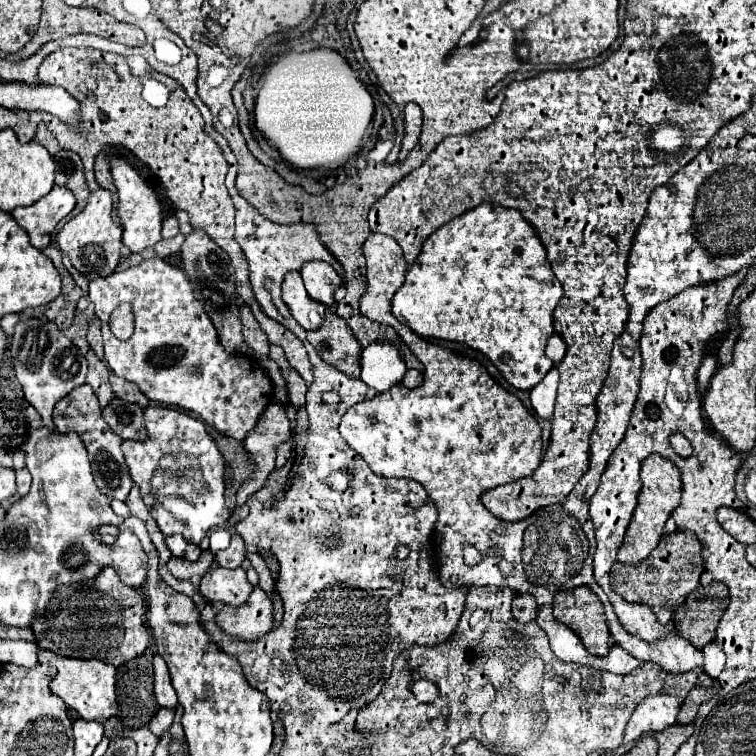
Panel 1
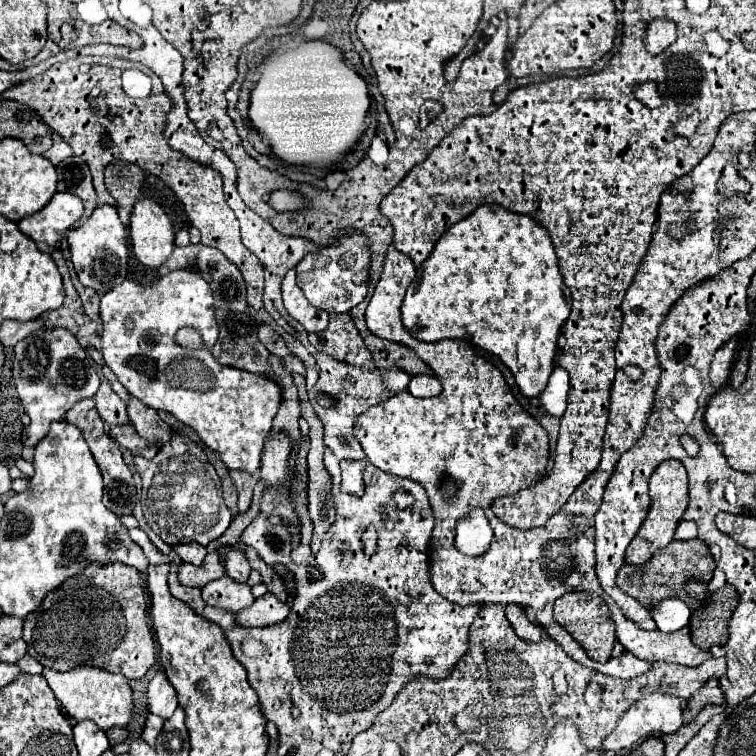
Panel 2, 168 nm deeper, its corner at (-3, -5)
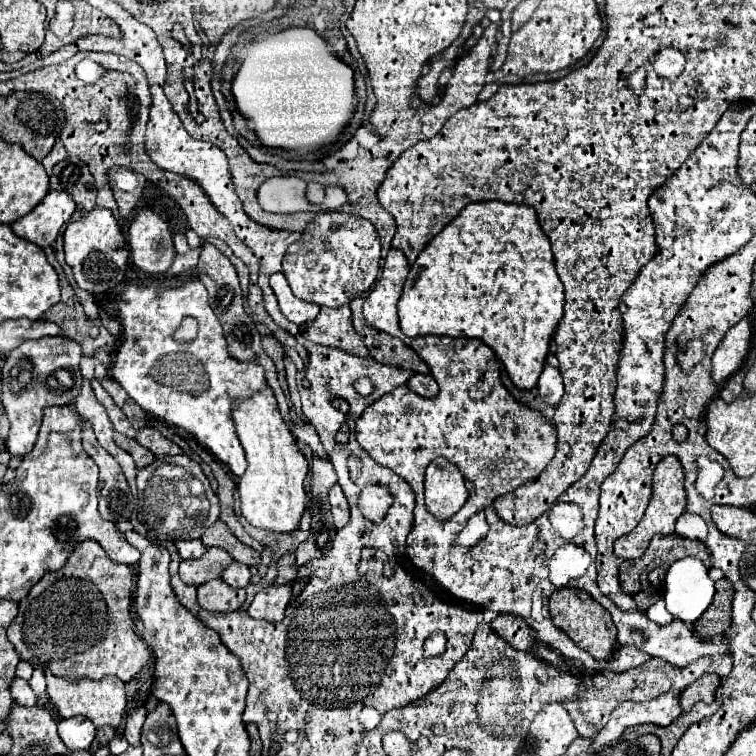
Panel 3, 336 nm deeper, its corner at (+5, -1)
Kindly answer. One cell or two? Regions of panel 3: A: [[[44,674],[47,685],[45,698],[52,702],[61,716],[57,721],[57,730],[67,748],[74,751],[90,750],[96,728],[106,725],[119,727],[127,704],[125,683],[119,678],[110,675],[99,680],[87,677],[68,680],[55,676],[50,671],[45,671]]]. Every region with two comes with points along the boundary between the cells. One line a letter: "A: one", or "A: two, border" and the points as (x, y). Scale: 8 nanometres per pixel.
A: two, border (60, 719), (81, 714), (96, 727)

